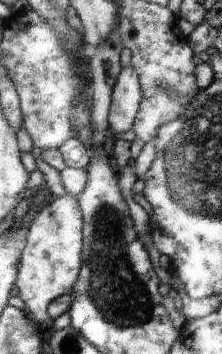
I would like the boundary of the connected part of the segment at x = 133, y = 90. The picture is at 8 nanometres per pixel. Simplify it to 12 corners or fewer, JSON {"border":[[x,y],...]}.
{"border":[[122,67],[112,93],[109,130],[131,129],[143,99],[139,72]]}

